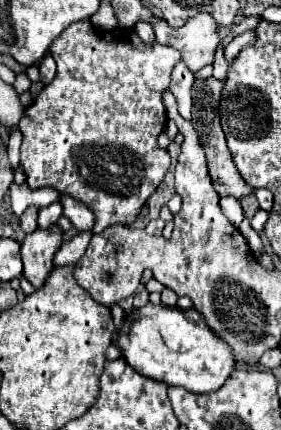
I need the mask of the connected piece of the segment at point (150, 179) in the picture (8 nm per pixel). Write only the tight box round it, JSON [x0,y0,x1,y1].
[19,21,181,233]

